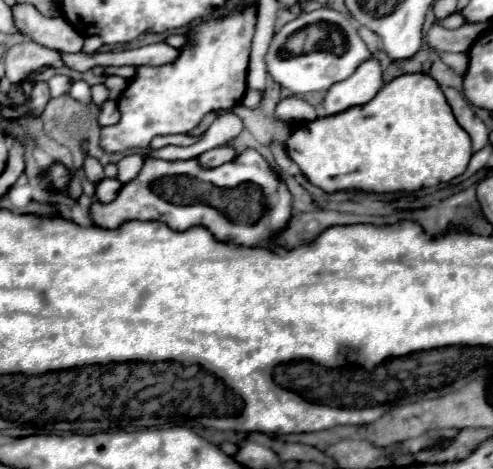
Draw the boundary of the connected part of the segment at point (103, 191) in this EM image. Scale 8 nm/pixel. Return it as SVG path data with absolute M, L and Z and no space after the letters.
M104 178L96 186L96 198L100 202L112 202L116 198L116 194L118 194L120 188L122 188L122 184L116 178Z

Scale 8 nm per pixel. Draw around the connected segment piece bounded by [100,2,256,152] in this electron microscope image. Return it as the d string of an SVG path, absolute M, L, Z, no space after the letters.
M238 4L232 12L220 18L206 18L196 28L188 30L188 42L180 48L180 56L172 64L162 66L144 66L136 70L136 76L128 82L120 100L120 122L116 126L102 128L100 146L106 152L122 152L126 148L148 146L150 140L158 134L188 134L194 130L208 112L220 112L234 108L246 92L246 68L250 56L250 44L254 36L256 8L250 4Z

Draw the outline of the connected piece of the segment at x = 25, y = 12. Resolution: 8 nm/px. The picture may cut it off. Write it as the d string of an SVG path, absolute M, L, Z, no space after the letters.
M16 4L12 8L16 26L36 44L58 50L60 44L74 44L74 36L80 36L68 20L62 16L46 18L32 4Z

